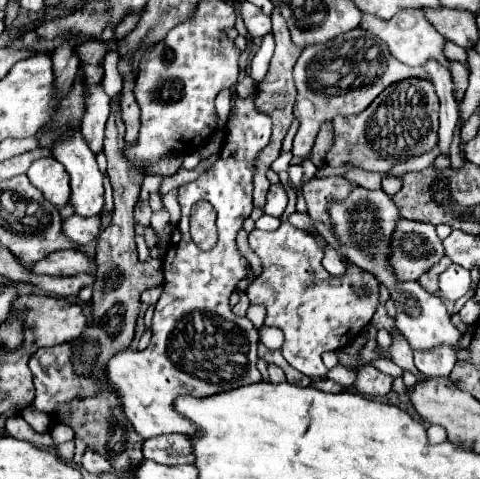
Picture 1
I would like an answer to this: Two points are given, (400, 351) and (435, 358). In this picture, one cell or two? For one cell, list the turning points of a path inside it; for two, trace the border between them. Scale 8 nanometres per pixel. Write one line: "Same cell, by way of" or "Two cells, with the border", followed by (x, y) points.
Two cells, with the border (413, 350), (413, 360), (415, 366), (418, 368), (418, 371), (420, 371), (420, 373), (423, 373), (427, 378)

